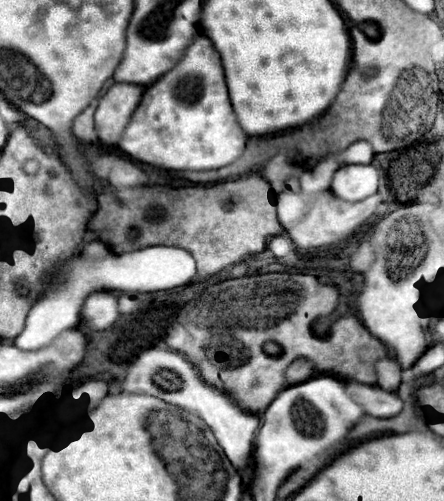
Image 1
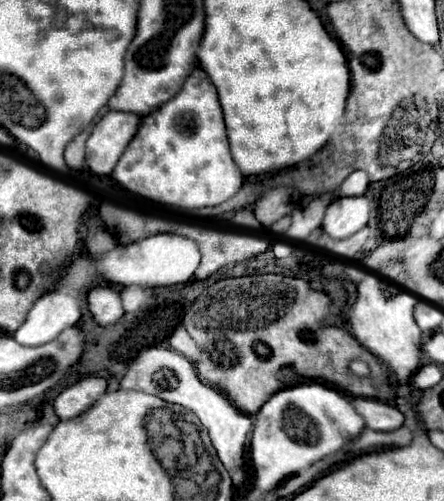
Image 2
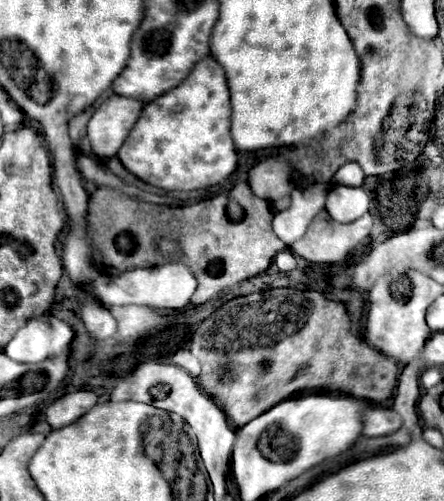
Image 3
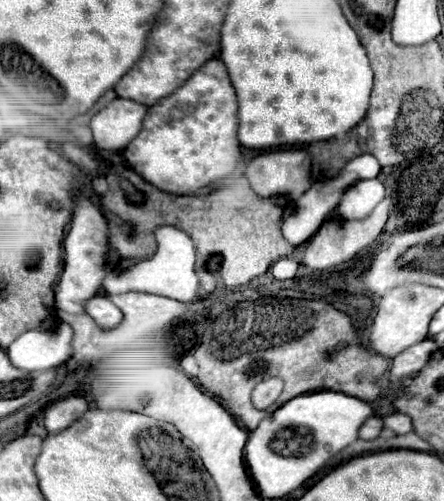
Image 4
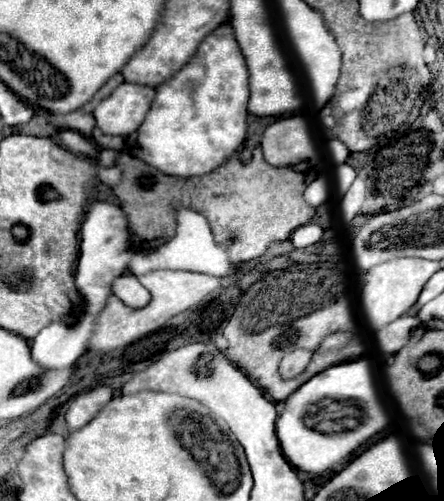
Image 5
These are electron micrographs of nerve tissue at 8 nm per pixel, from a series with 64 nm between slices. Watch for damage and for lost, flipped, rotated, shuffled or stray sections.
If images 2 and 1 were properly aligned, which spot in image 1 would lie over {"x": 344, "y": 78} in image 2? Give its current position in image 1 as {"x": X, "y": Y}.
{"x": 346, "y": 45}

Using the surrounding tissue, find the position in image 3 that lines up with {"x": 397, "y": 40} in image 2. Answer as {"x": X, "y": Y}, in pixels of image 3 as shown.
{"x": 396, "y": 32}

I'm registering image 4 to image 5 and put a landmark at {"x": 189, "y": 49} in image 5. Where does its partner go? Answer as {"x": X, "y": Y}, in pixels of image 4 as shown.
{"x": 182, "y": 77}

